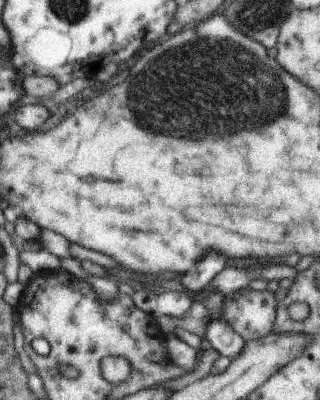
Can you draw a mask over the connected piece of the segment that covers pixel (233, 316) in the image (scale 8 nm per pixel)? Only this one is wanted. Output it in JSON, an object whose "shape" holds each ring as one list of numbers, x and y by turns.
{"shape":[[245,287,224,297,220,310,208,311,203,338,208,336,209,322,222,318,246,342,258,341,274,332,278,318,278,302,271,290]]}

